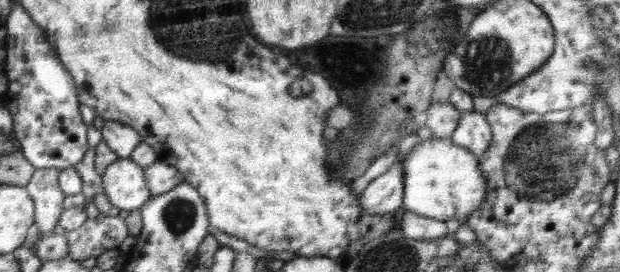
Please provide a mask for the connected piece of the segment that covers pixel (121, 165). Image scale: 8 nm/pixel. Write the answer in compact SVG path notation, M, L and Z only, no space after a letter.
M119 158L109 164L101 181L110 203L122 210L136 210L150 200L144 170L130 158Z

